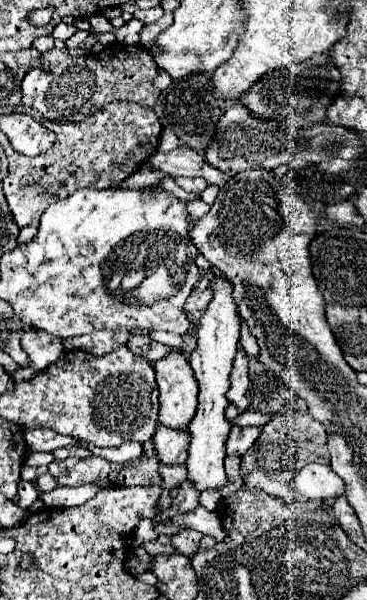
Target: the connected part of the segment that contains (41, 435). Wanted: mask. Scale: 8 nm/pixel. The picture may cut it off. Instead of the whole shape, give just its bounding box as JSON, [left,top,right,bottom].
[26,429,78,451]

